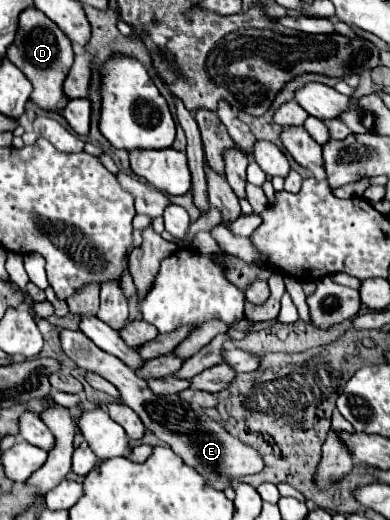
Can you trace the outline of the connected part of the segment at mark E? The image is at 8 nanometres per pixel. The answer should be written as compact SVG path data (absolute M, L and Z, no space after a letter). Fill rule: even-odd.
M62 330L60 340L70 360L74 360L80 368L96 372L108 382L112 382L120 390L122 402L140 416L144 426L156 438L168 444L184 460L186 466L198 470L198 474L202 474L206 482L210 482L210 486L214 486L216 490L226 490L228 486L242 482L244 476L258 474L264 468L262 456L254 448L242 444L242 440L238 438L232 438L232 434L228 434L228 430L220 422L206 416L202 408L192 408L188 402L182 402L178 394L154 394L144 378L136 376L136 372L130 370L126 364L118 362L118 358L100 350L82 332Z

